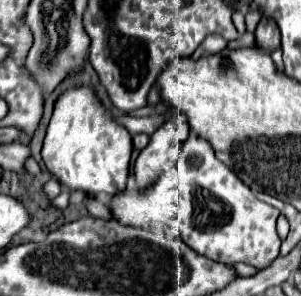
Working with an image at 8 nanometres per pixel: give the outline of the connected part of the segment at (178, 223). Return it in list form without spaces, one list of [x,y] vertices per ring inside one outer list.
[[[194,133],[182,145],[178,169],[166,169],[146,191],[124,191],[116,195],[110,209],[124,225],[182,239],[196,253],[226,265],[244,261],[256,269],[264,269],[278,257],[282,243],[276,233],[278,209],[258,201],[234,171],[214,157],[210,145],[194,137]]]

